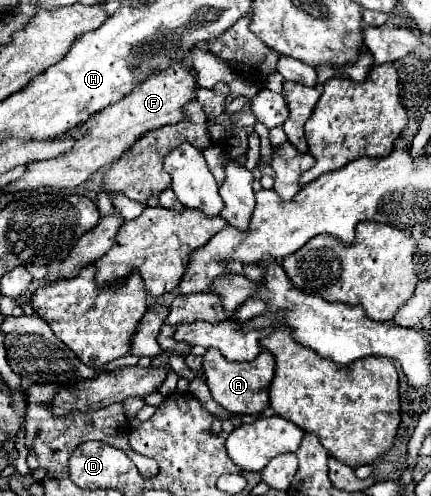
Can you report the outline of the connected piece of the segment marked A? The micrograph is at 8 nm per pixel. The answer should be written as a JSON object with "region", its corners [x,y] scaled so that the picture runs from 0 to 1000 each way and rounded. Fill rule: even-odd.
{"region":[[[483,702],[473,714],[473,750],[478,750],[478,774],[492,790],[492,802],[524,823],[538,835],[603,835],[613,823],[622,823],[622,778],[636,758],[636,718],[626,710],[608,706],[599,722],[585,730],[534,730],[524,726],[501,702]],[[626,722],[631,722],[631,746],[626,746]]]}

